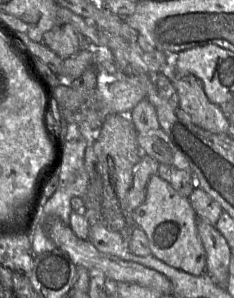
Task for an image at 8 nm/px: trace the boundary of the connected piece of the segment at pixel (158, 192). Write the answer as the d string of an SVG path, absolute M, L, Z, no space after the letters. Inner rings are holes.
M159 175L149 179L145 200L133 211L133 219L145 232L154 257L195 276L206 272L206 253L197 230L196 212L189 198L180 195Z

